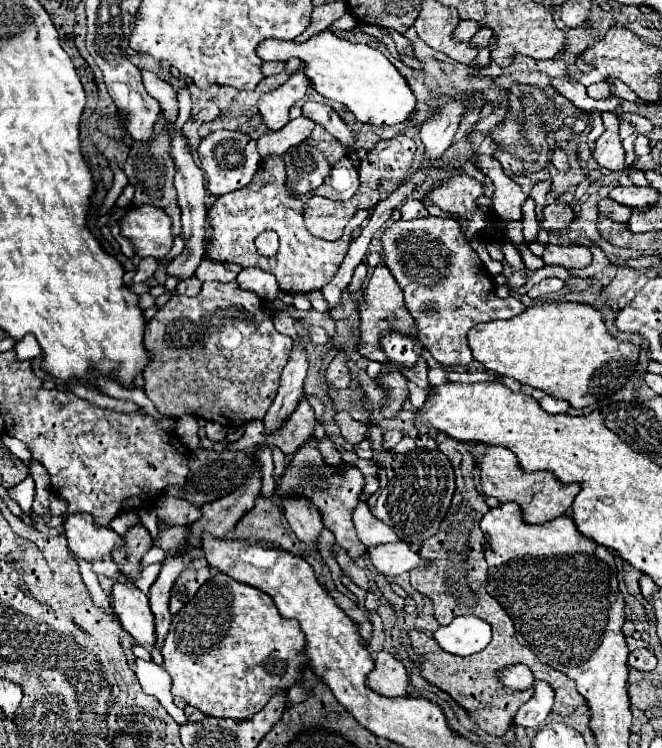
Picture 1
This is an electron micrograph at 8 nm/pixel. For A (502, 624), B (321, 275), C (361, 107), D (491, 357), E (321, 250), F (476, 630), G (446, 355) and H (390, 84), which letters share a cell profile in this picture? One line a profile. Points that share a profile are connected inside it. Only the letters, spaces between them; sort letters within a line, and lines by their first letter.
A
B E
C H
D
F
G

